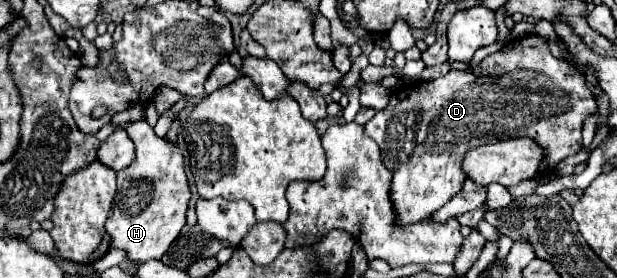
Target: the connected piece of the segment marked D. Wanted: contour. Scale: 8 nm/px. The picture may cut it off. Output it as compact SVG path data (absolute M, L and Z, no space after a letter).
M535 34L507 42L501 50L483 58L473 70L451 70L437 80L401 86L391 94L393 100L387 104L387 108L377 112L365 124L365 134L377 142L385 166L393 170L391 200L399 224L403 226L425 220L463 188L465 172L461 164L471 148L487 142L501 142L505 138L533 136L545 152L545 158L539 166L539 173L545 173L553 170L563 158L581 150L583 120L597 110L597 102L591 90L585 86L585 76L581 76L567 60L553 58L545 46L545 40Z

